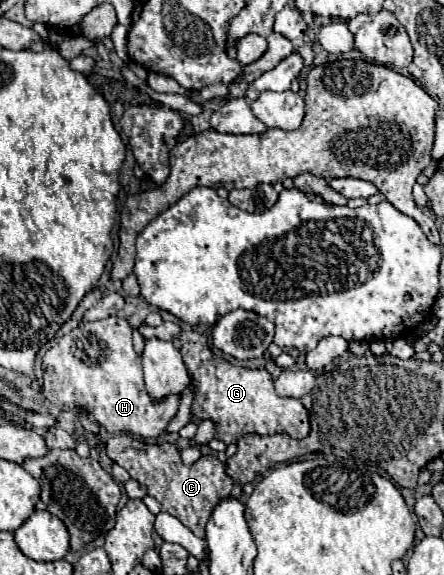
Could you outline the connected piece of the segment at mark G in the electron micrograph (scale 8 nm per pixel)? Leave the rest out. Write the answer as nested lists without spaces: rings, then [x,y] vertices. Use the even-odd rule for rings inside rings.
[[[197,331],[181,333],[181,355],[191,377],[193,405],[191,415],[199,421],[211,419],[217,427],[215,439],[225,445],[237,443],[243,435],[275,435],[285,433],[293,439],[303,439],[309,435],[309,413],[299,399],[279,397],[273,387],[273,377],[265,369],[237,367],[223,357],[213,355],[207,345],[207,337]]]

